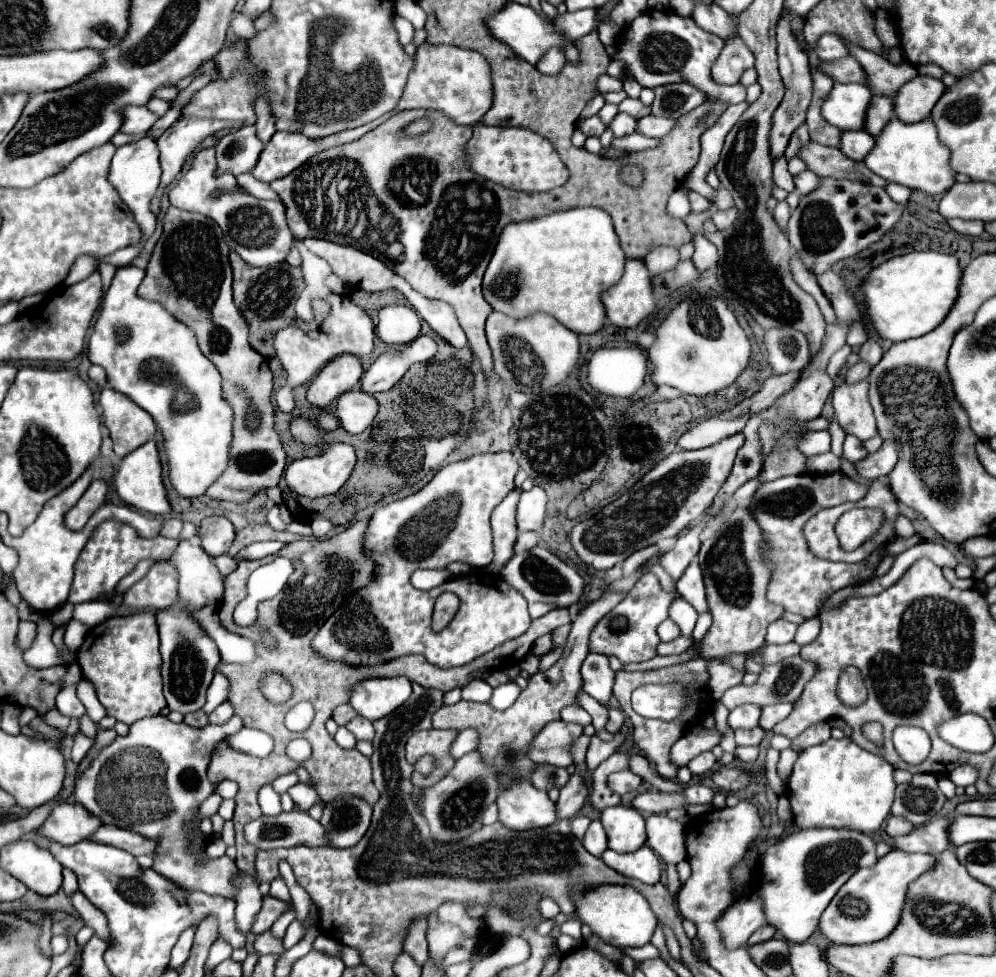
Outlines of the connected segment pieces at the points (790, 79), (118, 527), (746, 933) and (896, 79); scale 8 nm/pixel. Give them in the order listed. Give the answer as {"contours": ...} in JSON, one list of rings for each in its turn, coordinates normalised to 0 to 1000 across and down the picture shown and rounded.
{"contours":[[[[783,18],[781,31],[779,31],[779,39],[781,39],[783,78],[787,82],[789,96],[787,96],[785,104],[781,106],[777,119],[775,119],[775,133],[773,133],[773,160],[775,160],[775,164],[787,160],[787,154],[789,154],[789,149],[793,145],[793,139],[809,123],[809,113],[811,113],[813,100],[815,100],[815,78],[813,78],[813,70],[811,70],[811,57],[809,57],[807,51],[801,49],[801,45],[797,41],[797,33],[795,33],[791,20]]],[[[104,532],[102,536],[98,536],[98,540],[94,542],[94,549],[88,553],[84,565],[76,573],[76,588],[74,588],[74,596],[72,596],[72,604],[70,604],[70,616],[90,616],[100,610],[112,612],[116,598],[127,588],[131,588],[133,581],[141,573],[155,573],[155,575],[171,573],[177,559],[179,559],[179,555],[173,551],[167,551],[167,549],[143,551],[129,536]]],[[[753,917],[749,921],[737,923],[725,938],[719,942],[719,948],[725,956],[729,970],[747,970],[751,968],[751,960],[757,952],[769,946],[765,925],[761,917]]],[[[853,47],[853,55],[865,66],[869,68],[867,72],[873,76],[871,78],[871,86],[876,90],[876,94],[880,96],[890,96],[890,98],[896,98],[902,94],[902,90],[906,86],[910,86],[912,82],[916,82],[922,74],[918,68],[914,68],[912,63],[910,66],[894,66],[892,61],[888,61],[886,57],[880,57],[878,53],[871,53],[871,51],[865,51],[861,47]]]]}

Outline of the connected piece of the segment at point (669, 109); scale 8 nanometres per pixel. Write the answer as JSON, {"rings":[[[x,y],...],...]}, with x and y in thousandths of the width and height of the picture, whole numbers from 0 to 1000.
{"rings":[[[691,84],[661,88],[657,90],[657,96],[659,100],[655,104],[655,117],[667,121],[681,121],[685,117],[691,117],[709,102],[709,96]]]}

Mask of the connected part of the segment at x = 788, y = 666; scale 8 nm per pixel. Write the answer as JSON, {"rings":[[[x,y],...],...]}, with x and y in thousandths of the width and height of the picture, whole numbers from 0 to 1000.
{"rings":[[[793,671],[781,680],[773,680],[769,682],[765,688],[763,688],[763,694],[759,700],[755,702],[747,702],[747,700],[741,700],[733,706],[729,706],[723,714],[723,719],[735,727],[737,723],[743,723],[743,721],[749,721],[749,719],[755,719],[755,721],[761,721],[761,723],[771,723],[771,721],[779,721],[779,719],[797,719],[807,702],[817,694],[817,688],[819,688],[819,680],[817,678],[811,678],[811,676],[805,676],[805,671]]]}

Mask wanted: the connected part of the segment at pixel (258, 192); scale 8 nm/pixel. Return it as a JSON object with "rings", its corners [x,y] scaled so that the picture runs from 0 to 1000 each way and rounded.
{"rings":[[[251,176],[241,178],[237,184],[239,184],[241,192],[245,192],[249,199],[253,199],[253,201],[257,201],[261,205],[279,205],[281,203],[279,199],[275,199],[275,194],[271,192],[271,188],[257,184]]]}

